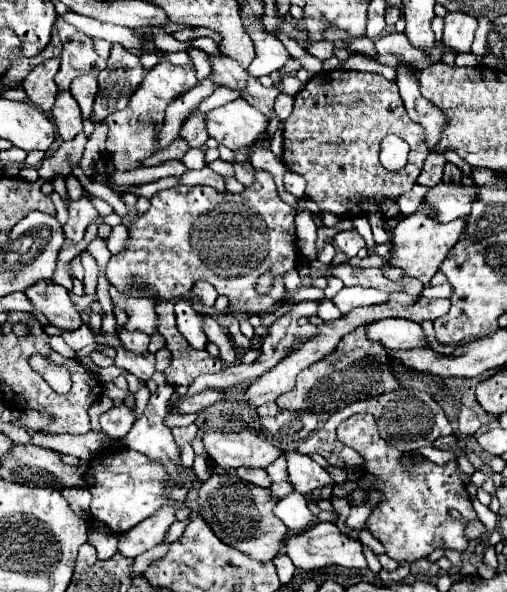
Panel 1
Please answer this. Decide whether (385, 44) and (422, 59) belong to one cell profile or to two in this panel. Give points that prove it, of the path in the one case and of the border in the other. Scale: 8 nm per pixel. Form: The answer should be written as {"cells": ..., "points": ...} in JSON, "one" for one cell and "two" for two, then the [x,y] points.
{"cells":"one","points":[[404,50]]}

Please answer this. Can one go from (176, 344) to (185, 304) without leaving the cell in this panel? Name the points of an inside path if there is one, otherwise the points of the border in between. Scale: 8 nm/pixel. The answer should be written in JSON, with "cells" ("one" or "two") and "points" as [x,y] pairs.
{"cells":"two","points":[[174,301],[176,325],[179,329],[179,332],[181,332],[181,334],[188,340],[188,343],[193,348],[199,350],[206,350]]}

